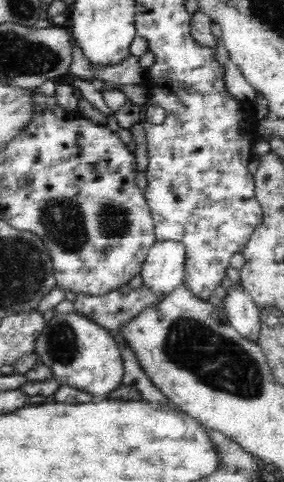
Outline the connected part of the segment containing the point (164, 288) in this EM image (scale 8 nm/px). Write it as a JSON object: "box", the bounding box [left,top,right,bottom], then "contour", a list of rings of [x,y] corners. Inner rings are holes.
{"box":[141,241,186,292],"contour":[[[155,241],[141,266],[143,282],[154,292],[172,292],[183,283],[185,259],[186,250],[180,242]]]}

